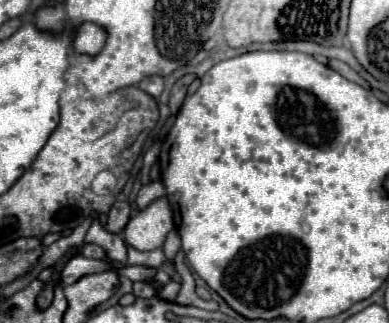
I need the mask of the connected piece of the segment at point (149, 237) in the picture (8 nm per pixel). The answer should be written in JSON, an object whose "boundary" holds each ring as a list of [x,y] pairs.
{"boundary":[[[167,198],[153,200],[145,210],[139,210],[129,218],[123,228],[123,240],[137,250],[161,248],[167,232],[173,230],[173,214]]]}

